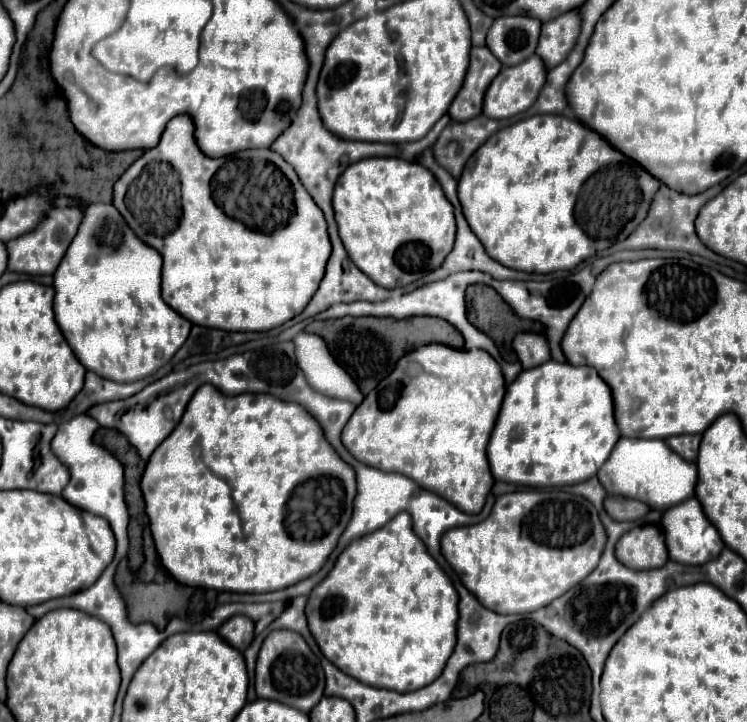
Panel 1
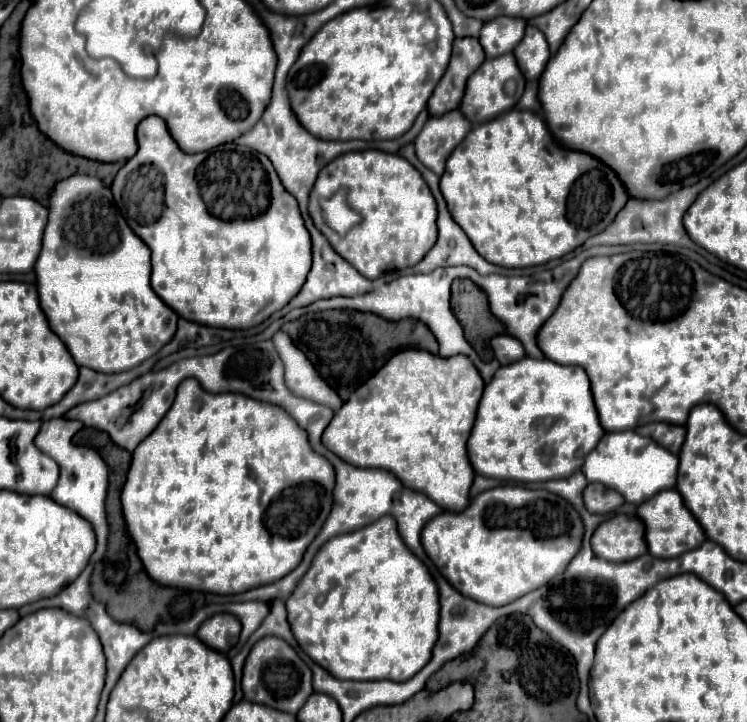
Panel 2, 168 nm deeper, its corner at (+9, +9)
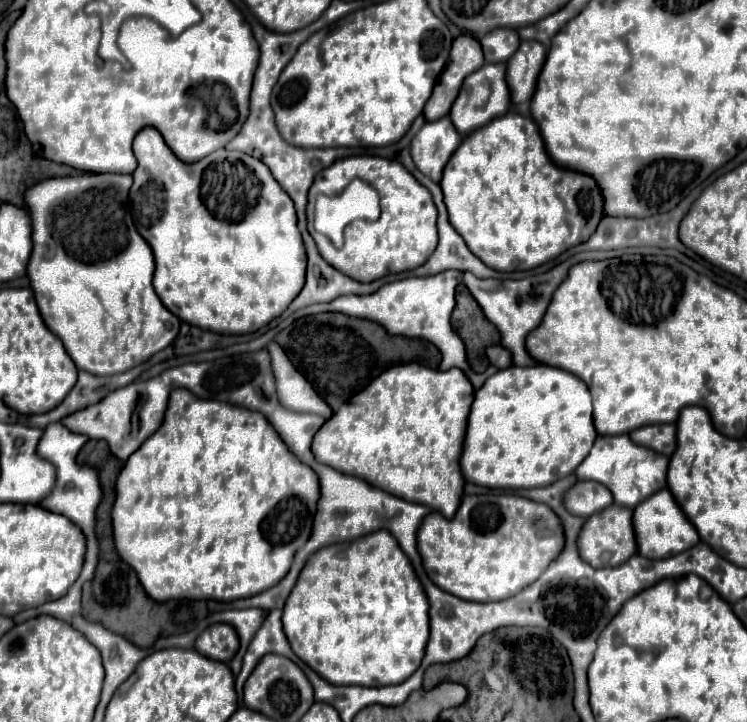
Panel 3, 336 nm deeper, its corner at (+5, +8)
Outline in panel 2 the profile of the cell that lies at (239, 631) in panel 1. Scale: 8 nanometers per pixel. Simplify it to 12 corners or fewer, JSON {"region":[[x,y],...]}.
{"region":[[232,614],[202,622],[196,636],[226,654],[236,646],[240,626]]}

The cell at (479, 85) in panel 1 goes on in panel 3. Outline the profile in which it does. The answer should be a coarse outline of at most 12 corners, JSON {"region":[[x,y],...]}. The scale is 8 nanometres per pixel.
{"region":[[468,33],[452,43],[448,65],[424,107],[428,121],[446,117],[462,81],[482,65]]}

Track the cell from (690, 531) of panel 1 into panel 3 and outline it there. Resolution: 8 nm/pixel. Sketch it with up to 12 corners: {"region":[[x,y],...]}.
{"region":[[668,489],[634,509],[638,553],[674,557],[700,541]]}

